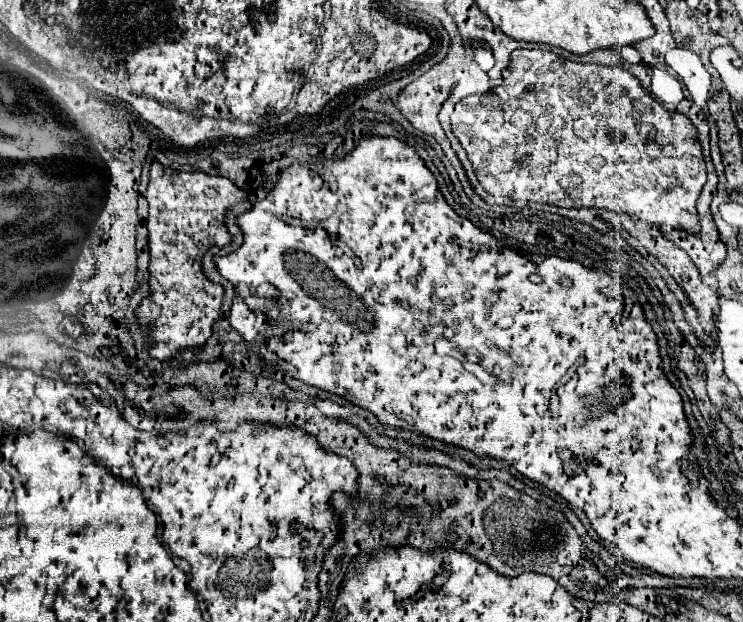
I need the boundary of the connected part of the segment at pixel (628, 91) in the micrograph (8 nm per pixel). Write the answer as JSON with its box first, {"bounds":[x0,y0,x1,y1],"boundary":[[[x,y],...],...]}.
{"bounds":[451,50,707,234],"boundary":[[[515,50],[511,54],[509,62],[509,74],[503,80],[501,86],[485,92],[467,96],[461,102],[455,104],[455,110],[451,114],[451,126],[453,134],[465,148],[469,160],[473,162],[475,174],[481,182],[481,186],[491,196],[501,196],[509,200],[531,200],[539,204],[553,204],[561,208],[597,208],[597,210],[611,210],[611,212],[623,212],[629,216],[635,216],[637,220],[643,220],[647,224],[655,226],[671,226],[673,230],[685,230],[689,234],[697,234],[701,230],[695,202],[703,190],[703,184],[707,182],[707,166],[701,154],[701,146],[697,140],[695,126],[679,112],[665,110],[657,100],[653,100],[639,84],[635,76],[631,76],[625,68],[615,66],[601,66],[601,64],[581,64],[565,60],[553,52],[547,50]]]}

